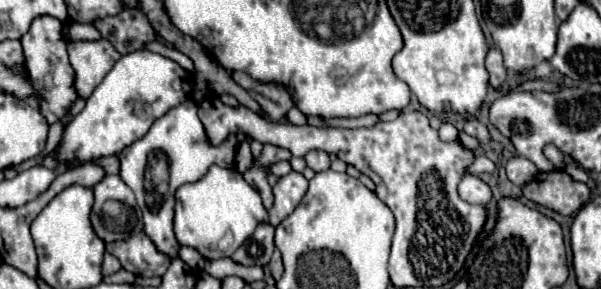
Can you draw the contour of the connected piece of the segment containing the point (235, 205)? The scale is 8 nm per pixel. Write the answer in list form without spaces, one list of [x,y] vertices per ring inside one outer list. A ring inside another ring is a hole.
[[[212,166],[202,180],[194,184],[184,184],[176,190],[176,206],[174,206],[176,240],[184,246],[196,248],[206,260],[232,256],[232,252],[236,252],[236,248],[254,232],[254,228],[266,220],[268,212],[262,206],[260,194],[234,168]]]

